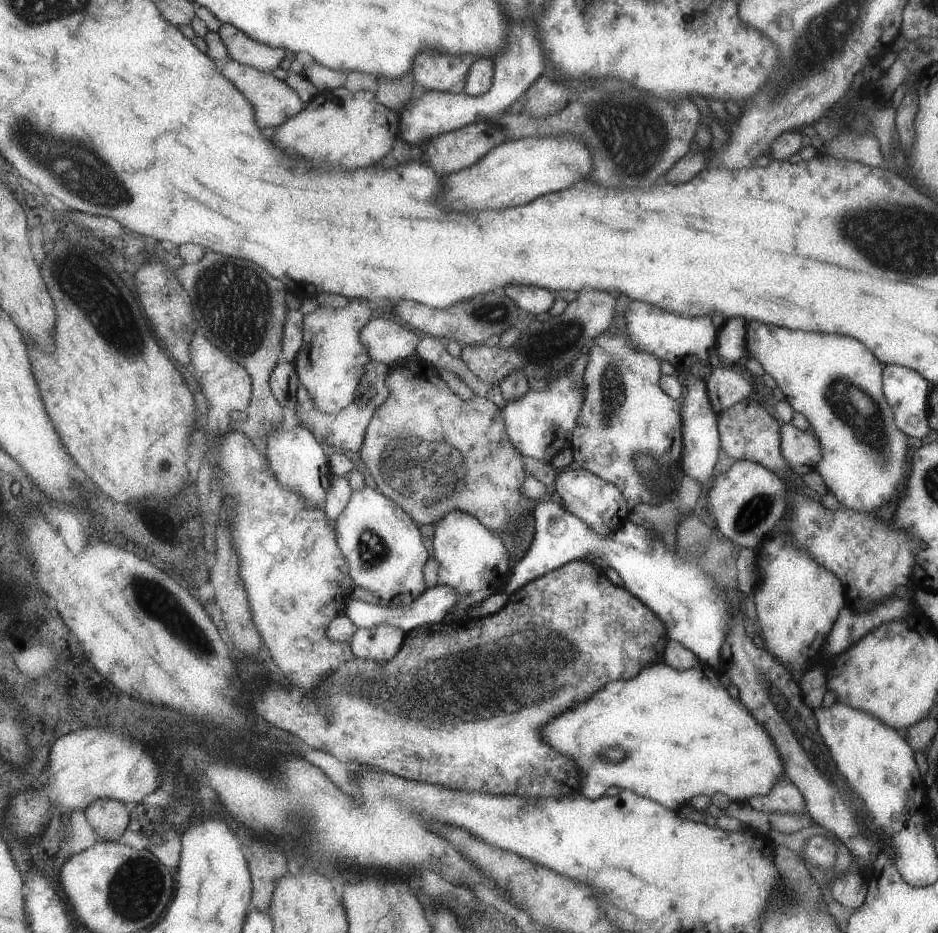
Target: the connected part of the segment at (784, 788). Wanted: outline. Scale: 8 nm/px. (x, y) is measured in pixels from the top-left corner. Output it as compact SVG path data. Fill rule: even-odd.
M781 778L772 786L768 795L757 795L745 802L756 811L769 814L770 812L800 813L804 810L804 800L797 787L787 778Z

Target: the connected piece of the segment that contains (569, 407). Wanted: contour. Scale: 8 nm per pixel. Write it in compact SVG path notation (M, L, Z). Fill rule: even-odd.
M559 376L548 383L547 390L528 390L521 399L506 402L500 413L509 440L523 457L538 461L552 460L555 452L569 448L584 400L582 378L571 380L569 376Z

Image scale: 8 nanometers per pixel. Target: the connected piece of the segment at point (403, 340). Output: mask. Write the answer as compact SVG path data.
M377 313L376 318L369 319L369 322L363 327L361 331L362 343L369 349L369 356L373 361L379 361L383 364L390 365L397 361L402 361L413 350L416 350L417 336L411 330L405 330L393 315Z

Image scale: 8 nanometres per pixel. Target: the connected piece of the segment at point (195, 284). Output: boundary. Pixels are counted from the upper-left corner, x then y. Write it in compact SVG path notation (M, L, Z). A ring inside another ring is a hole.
M207 252L201 262L179 268L177 278L189 296L193 296L193 310L205 336L251 373L253 392L247 418L231 421L229 430L245 433L268 462L268 434L281 429L285 416L280 400L273 394L270 378L283 352L281 342L290 309L285 296L289 290L265 268L259 268L259 264L217 252Z

